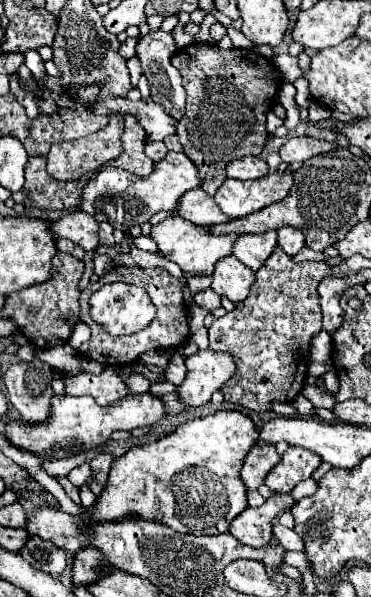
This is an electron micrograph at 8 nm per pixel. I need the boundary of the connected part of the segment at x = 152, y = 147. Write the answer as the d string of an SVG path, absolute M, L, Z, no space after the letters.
M147 142L144 148L145 154L151 158L154 162L158 162L165 158L167 154L167 148L165 144L160 142Z

